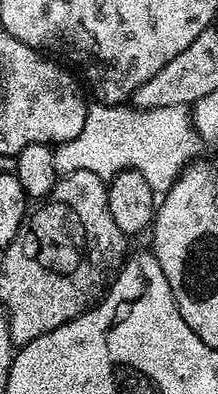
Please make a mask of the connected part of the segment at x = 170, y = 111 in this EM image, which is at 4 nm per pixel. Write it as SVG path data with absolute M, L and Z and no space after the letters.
M94 102L89 105L80 134L67 143L57 145L54 148L54 157L60 176L76 170L92 170L92 174L109 178L124 170L136 170L147 180L148 186L152 186L156 194L165 194L178 181L178 175L197 157L194 155L198 152L198 144L200 145L200 137L194 128L191 109L187 105L177 104L143 110L133 106Z

